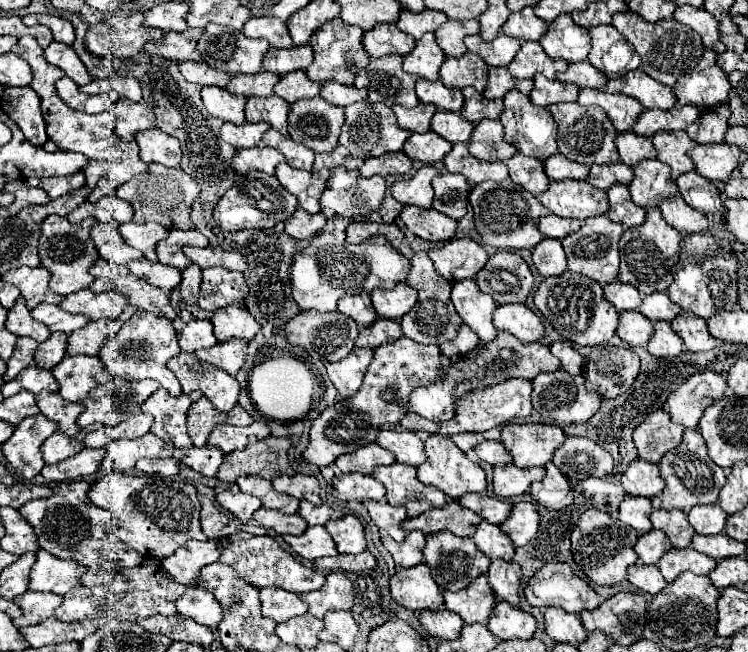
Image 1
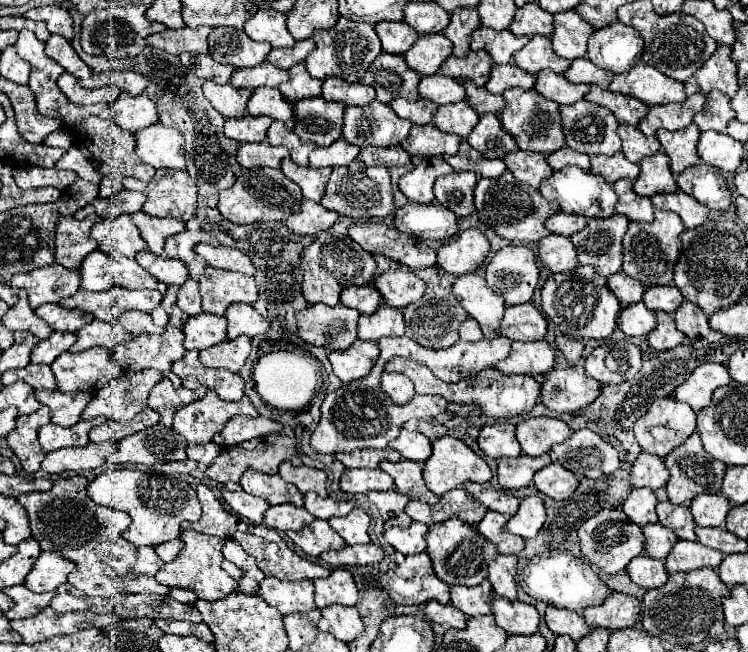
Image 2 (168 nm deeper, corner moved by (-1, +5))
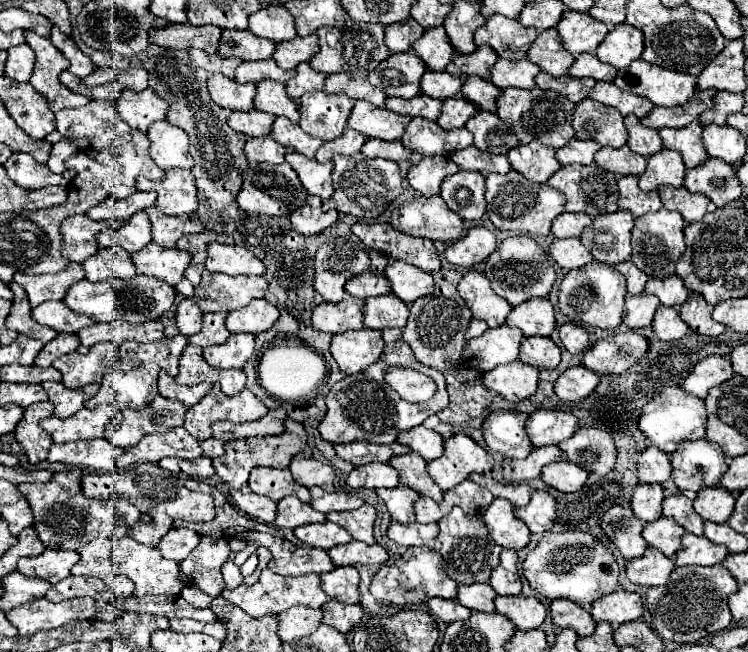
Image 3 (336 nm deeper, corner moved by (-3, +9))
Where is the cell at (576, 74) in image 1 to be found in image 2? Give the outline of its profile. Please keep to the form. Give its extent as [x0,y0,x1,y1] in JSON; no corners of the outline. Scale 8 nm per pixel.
[564,58,612,88]

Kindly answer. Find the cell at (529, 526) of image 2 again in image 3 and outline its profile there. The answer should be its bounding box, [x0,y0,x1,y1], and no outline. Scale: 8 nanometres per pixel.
[514,490,556,534]

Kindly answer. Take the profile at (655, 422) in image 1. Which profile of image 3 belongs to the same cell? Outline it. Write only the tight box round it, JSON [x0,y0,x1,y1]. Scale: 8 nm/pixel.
[638,386,708,454]

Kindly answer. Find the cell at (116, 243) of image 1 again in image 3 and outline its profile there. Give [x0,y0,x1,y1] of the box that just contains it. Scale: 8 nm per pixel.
[98,212,152,252]

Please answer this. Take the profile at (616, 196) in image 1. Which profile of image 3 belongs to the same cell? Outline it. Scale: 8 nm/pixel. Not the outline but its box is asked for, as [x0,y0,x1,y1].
[618,176,662,216]

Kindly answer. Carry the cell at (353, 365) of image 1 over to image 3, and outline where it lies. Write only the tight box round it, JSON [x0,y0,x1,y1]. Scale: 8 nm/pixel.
[330,330,384,374]

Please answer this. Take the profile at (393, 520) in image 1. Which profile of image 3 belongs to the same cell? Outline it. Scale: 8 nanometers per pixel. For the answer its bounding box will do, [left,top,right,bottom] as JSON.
[376,484,420,524]

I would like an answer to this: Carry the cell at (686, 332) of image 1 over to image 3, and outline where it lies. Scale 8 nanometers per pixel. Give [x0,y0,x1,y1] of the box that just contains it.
[680,294,726,336]

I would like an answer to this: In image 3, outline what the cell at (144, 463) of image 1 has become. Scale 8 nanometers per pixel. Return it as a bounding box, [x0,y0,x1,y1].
[190,458,212,478]

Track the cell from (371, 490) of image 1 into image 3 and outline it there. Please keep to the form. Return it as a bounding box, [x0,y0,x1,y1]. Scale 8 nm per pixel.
[346,464,398,488]

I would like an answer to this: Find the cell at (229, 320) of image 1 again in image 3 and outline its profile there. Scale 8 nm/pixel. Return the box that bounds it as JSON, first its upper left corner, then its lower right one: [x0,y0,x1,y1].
[226,300,278,334]

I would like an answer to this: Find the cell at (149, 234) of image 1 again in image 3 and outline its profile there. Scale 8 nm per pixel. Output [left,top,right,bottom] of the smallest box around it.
[146,206,204,248]

